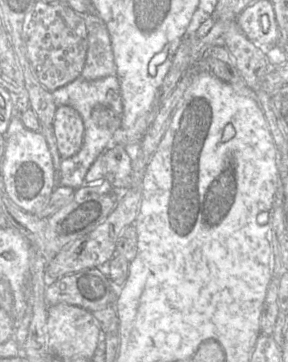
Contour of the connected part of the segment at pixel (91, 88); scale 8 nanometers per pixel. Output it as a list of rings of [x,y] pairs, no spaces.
[[[82,76],[73,82],[52,91],[54,101],[59,106],[70,106],[81,116],[84,123],[84,140],[80,151],[69,158],[61,160],[60,185],[75,190],[85,183],[85,176],[105,150],[114,143],[114,136],[121,126],[123,103],[120,82],[117,76],[107,76],[98,80],[86,80]]]

